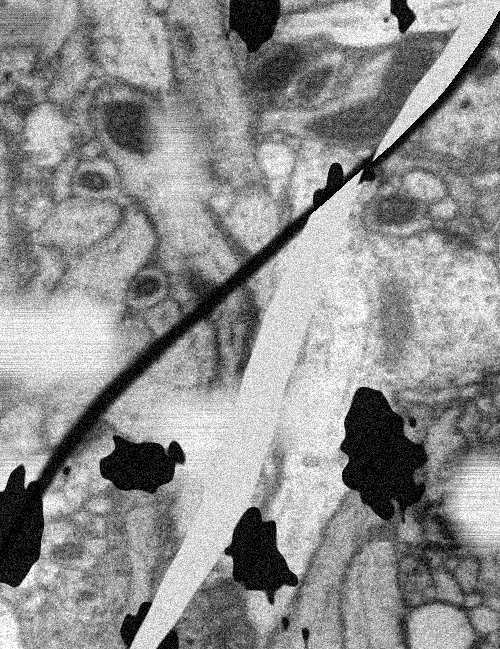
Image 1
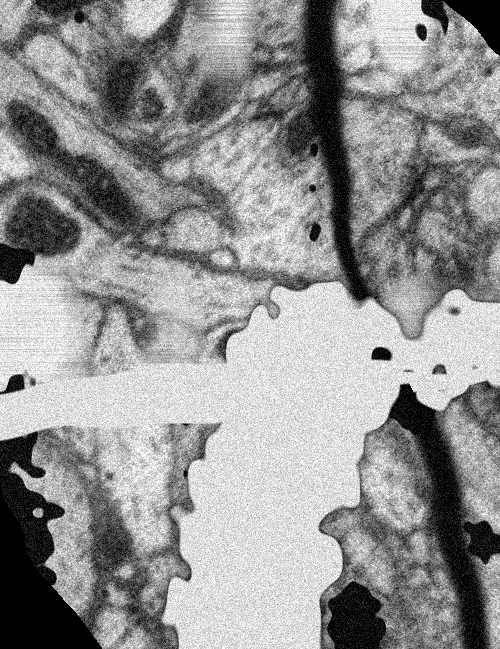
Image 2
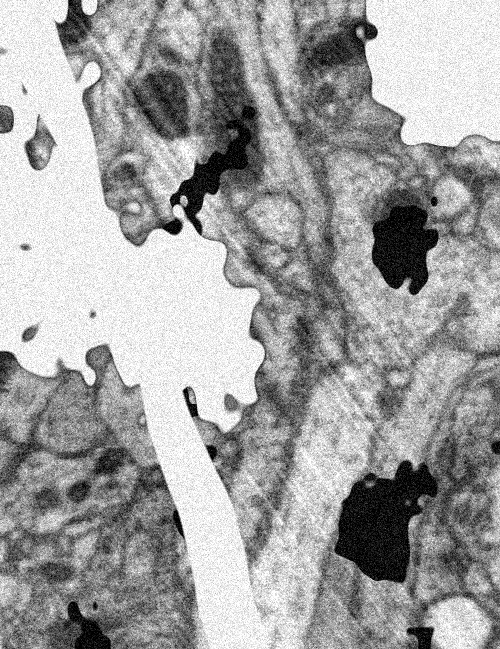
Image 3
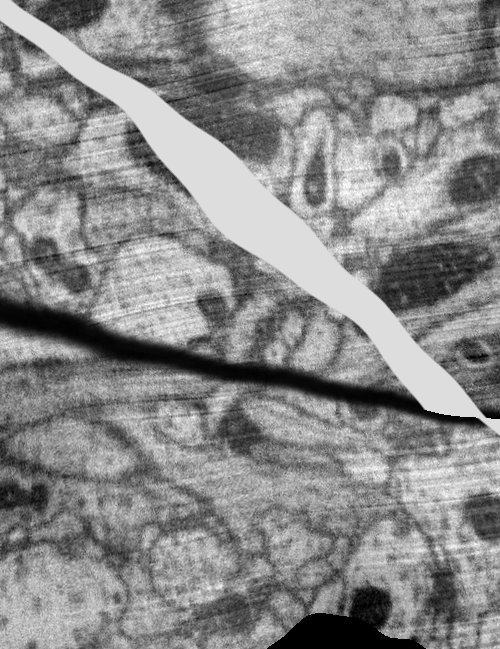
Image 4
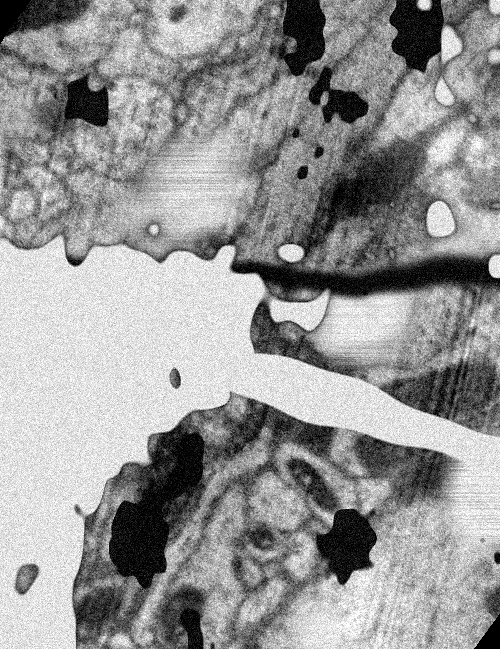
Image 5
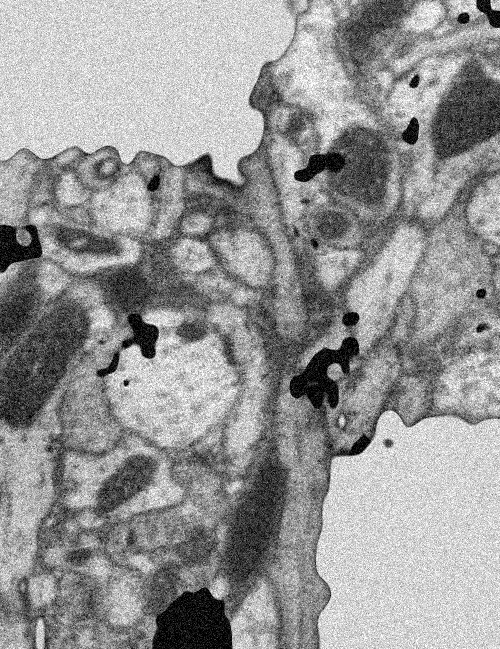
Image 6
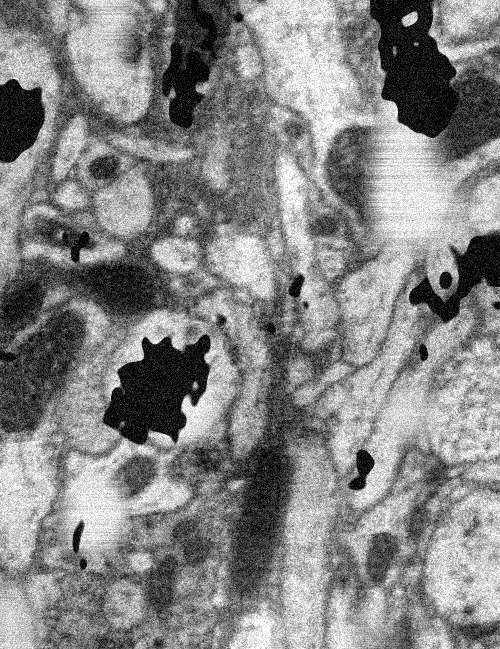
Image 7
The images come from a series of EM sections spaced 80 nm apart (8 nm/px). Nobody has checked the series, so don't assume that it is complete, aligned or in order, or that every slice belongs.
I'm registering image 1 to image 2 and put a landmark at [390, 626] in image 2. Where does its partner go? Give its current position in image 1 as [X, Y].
[122, 602]

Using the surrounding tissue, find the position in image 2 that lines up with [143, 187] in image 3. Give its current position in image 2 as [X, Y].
[81, 291]

